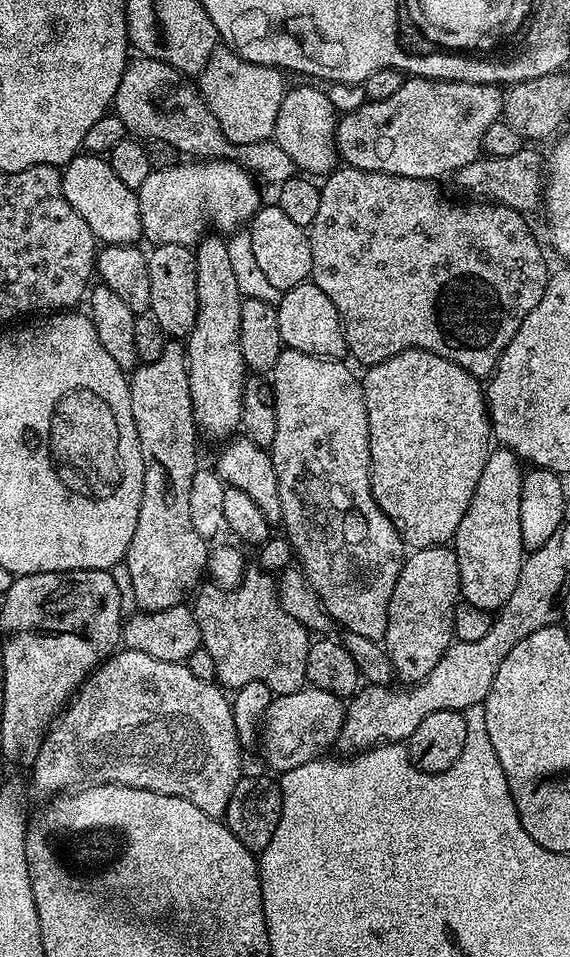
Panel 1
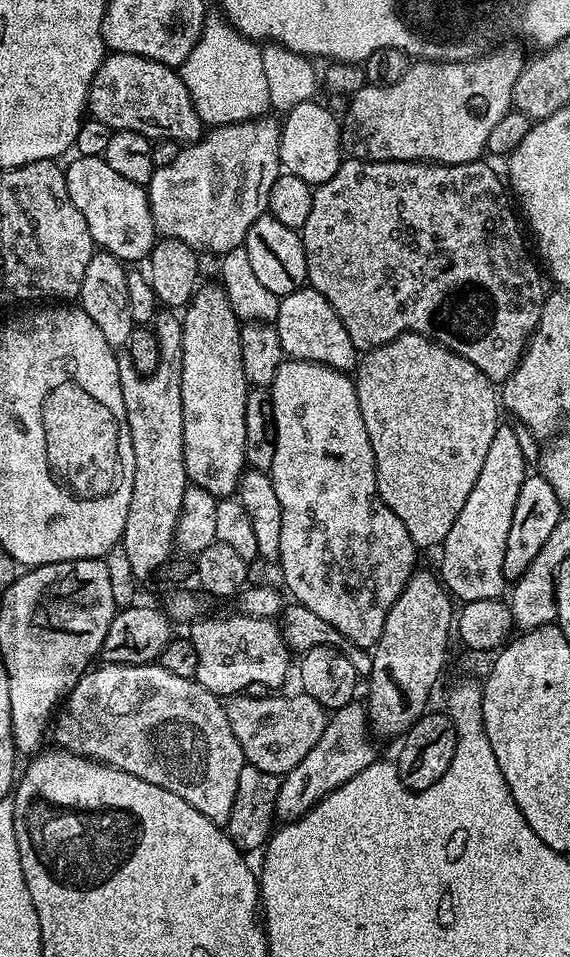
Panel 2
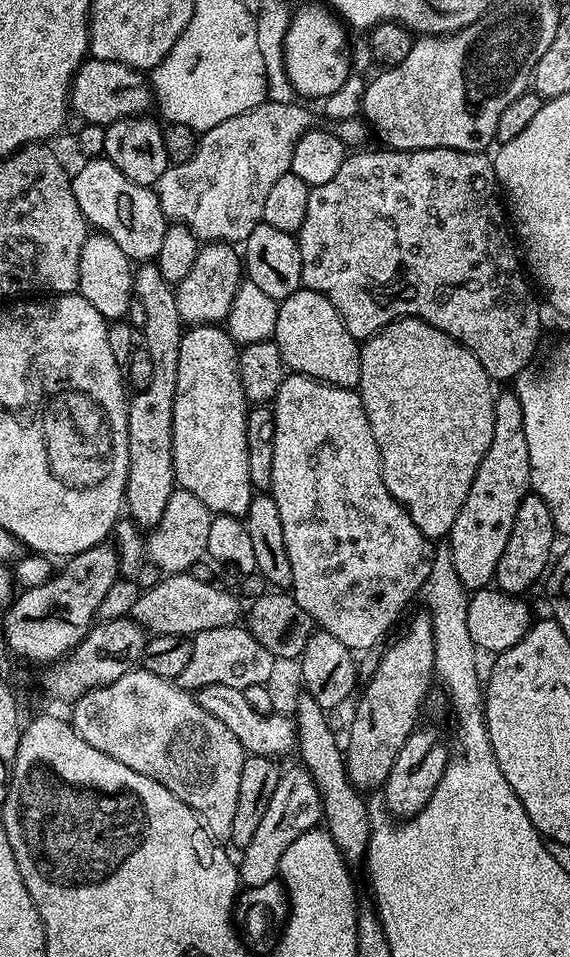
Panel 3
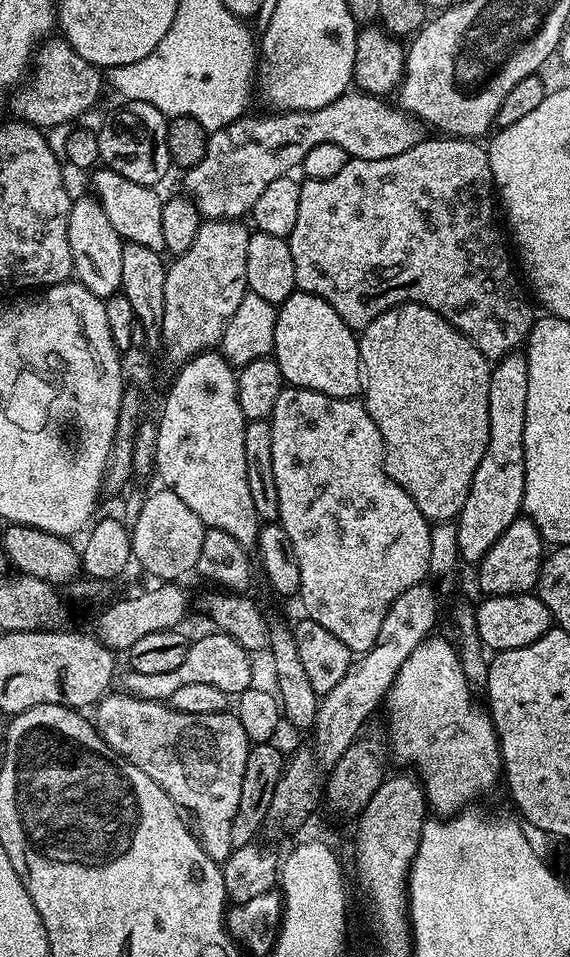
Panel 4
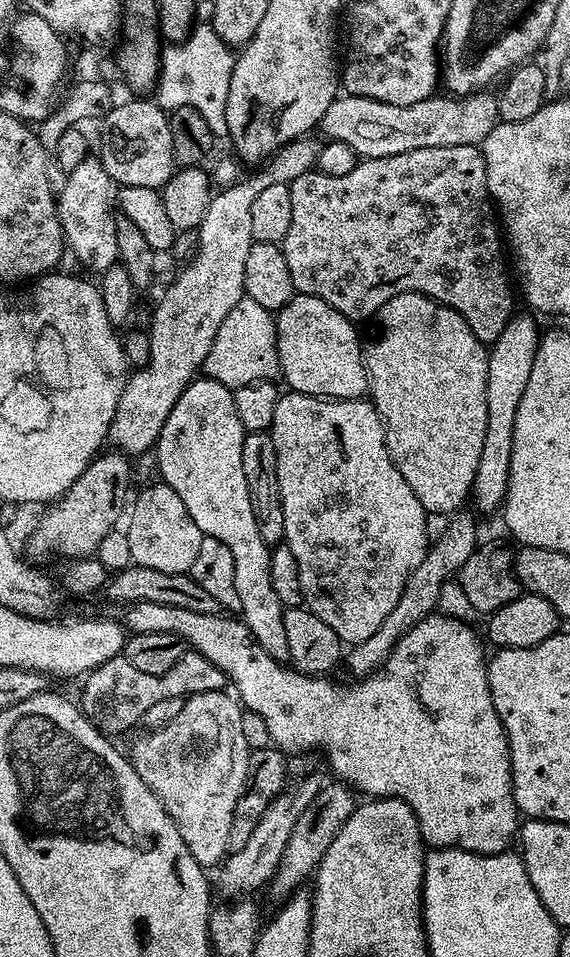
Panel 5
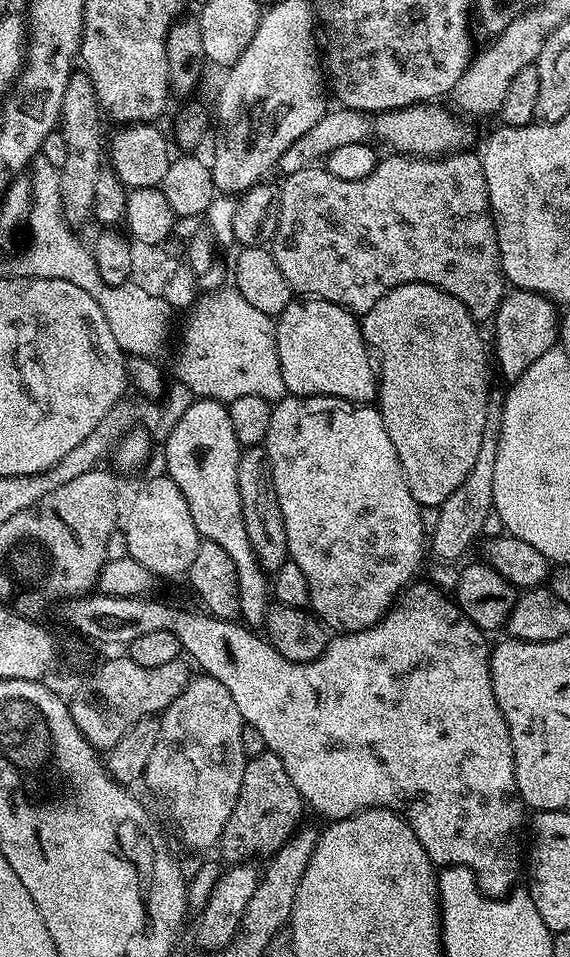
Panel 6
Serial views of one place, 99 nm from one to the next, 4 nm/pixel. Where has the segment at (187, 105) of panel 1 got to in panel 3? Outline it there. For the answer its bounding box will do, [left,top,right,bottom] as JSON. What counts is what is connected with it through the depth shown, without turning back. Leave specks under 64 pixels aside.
[71,58,154,126]

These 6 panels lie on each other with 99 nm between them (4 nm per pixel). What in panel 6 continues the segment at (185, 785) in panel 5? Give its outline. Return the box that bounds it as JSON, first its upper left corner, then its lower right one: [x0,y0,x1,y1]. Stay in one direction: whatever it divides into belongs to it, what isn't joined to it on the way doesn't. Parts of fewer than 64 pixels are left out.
[142,674,246,852]

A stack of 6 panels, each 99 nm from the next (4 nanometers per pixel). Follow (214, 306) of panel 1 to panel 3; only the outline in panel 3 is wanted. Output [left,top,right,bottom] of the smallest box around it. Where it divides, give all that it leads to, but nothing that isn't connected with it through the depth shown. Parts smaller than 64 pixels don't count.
[172,324,254,517]

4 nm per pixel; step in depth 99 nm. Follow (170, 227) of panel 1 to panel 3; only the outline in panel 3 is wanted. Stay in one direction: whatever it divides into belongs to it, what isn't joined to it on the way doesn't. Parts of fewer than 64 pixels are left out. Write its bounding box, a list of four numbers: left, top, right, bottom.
[154,99,314,246]

